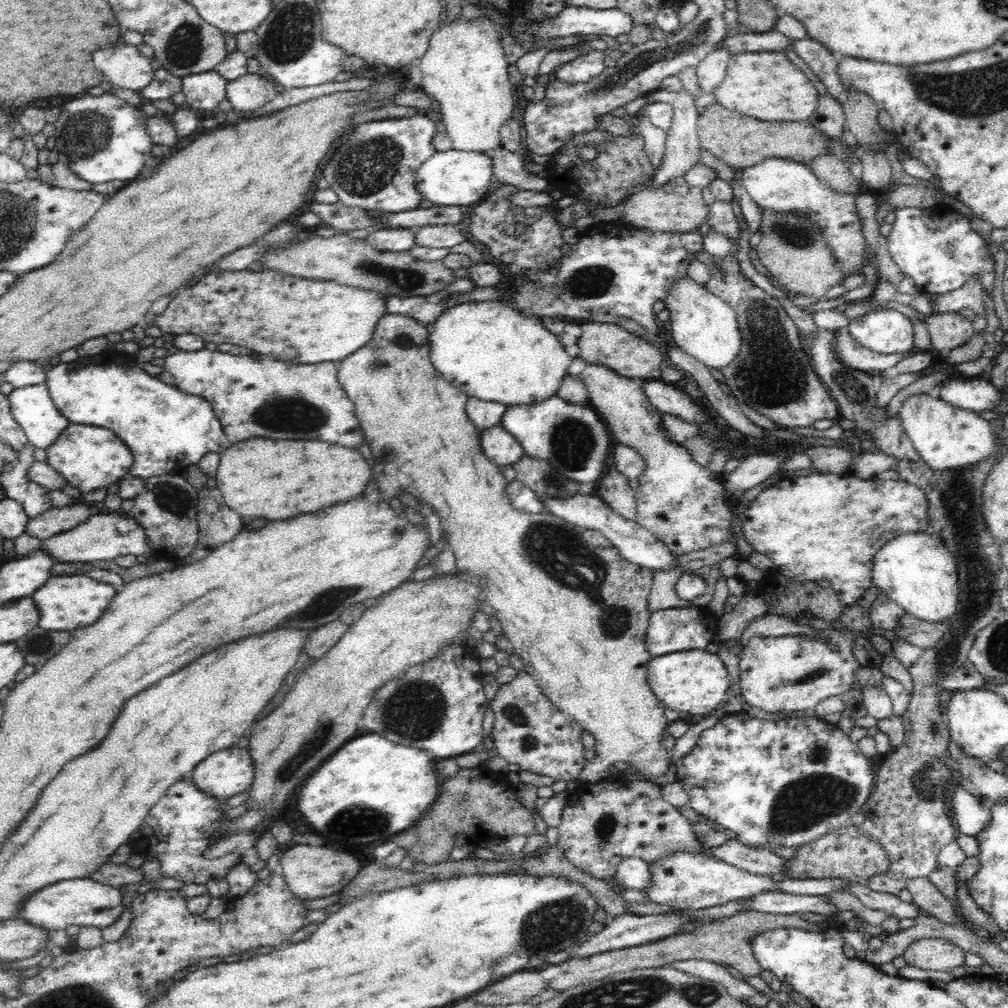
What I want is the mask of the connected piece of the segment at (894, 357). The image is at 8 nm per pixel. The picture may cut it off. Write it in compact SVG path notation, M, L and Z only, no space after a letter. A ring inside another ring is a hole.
M842 329L836 334L836 355L837 358L845 366L849 368L871 372L881 371L894 367L904 357L902 354L880 354L866 347L862 347L860 343L856 343L852 336L848 335L848 329Z

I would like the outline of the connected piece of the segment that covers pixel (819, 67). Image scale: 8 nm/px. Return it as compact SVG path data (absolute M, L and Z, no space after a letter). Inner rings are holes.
M790 39L789 48L793 48L796 54L810 66L812 72L818 76L822 84L825 84L826 90L833 99L842 101L845 99L846 90L838 75L838 62L834 53L814 40Z

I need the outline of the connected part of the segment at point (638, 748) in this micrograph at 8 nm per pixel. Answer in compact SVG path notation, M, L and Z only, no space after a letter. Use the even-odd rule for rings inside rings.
M386 313L376 323L374 334L372 339L368 340L368 344L362 346L360 350L356 350L354 354L350 354L346 360L342 360L338 364L338 381L340 386L347 392L348 399L354 404L356 418L360 421L360 428L364 432L364 436L366 436L364 440L372 448L372 454L374 454L374 460L376 460L372 474L374 474L374 480L379 487L378 496L382 498L382 501L389 502L391 498L398 496L398 491L406 490L406 492L412 494L420 502L426 502L428 505L432 505L432 509L436 509L436 513L440 517L442 530L447 532L446 546L454 550L458 569L464 571L464 573L470 573L470 575L474 575L478 579L480 577L484 579L484 592L481 594L486 596L486 602L496 612L496 618L500 621L503 635L510 640L513 652L516 652L523 660L524 670L532 678L535 678L535 682L540 687L542 694L545 694L562 714L578 721L583 730L590 732L594 736L595 758L586 763L586 766L584 766L576 780L584 783L600 782L600 780L606 779L609 776L611 772L608 767L615 762L630 764L632 770L636 770L636 774L644 776L646 781L652 782L652 776L654 778L664 776L672 765L672 762L670 762L670 752L662 747L662 739L665 737L666 726L670 724L670 721L664 715L665 704L658 700L658 697L650 688L647 679L648 665L653 657L648 653L645 641L648 622L652 614L647 604L651 586L653 585L653 571L625 559L614 546L593 549L592 546L588 546L580 538L579 530L575 529L571 523L563 518L550 513L544 514L542 512L541 514L536 514L512 508L510 499L505 491L505 486L508 483L505 482L503 469L498 467L495 462L492 462L483 453L480 444L480 431L466 413L466 404L469 397L467 394L461 393L460 390L456 390L452 384L448 384L437 373L436 368L430 361L428 334L427 327L416 321L415 318L401 314Z

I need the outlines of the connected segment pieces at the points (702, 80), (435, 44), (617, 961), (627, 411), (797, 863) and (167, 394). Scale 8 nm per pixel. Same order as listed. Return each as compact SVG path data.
M720 46L718 49L708 53L706 58L703 58L698 63L695 72L698 75L698 83L700 83L702 91L712 93L724 80L730 58L730 51Z
M442 16L434 34L430 37L426 54L419 59L422 80L417 89L424 91L432 101L440 104L443 132L452 139L452 149L466 152L479 152L490 155L502 145L501 128L514 116L514 89L510 83L509 63L504 57L501 36L506 31L498 28L487 16L478 21L466 21L462 16L455 21L447 21Z
M747 910L736 913L731 917L710 921L709 923L702 922L692 932L680 932L656 940L656 942L649 942L648 944L641 944L632 948L612 950L612 952L604 952L604 954L590 956L590 958L569 958L562 964L562 972L547 981L546 988L553 988L562 992L580 984L600 980L619 972L639 970L645 967L663 968L675 965L679 961L691 959L708 960L720 965L728 965L746 977L758 976L763 969L757 963L751 951L752 938L756 938L758 934L762 934L766 930L774 930L776 928L794 927L800 928L800 930L816 930L811 925L808 926L808 917L807 922L804 922L804 917L805 915L801 913L781 915Z
M587 364L579 377L586 385L590 406L608 425L616 442L635 448L646 461L646 470L638 477L639 486L635 489L636 521L640 526L659 538L672 556L678 557L722 544L724 540L736 542L743 536L740 515L732 513L734 504L724 491L723 473L699 466L688 448L668 442L660 425L662 415L644 393L646 380L625 378L596 364Z
M854 824L852 827L843 827L798 848L796 859L787 862L784 874L796 880L840 878L846 882L864 883L868 878L888 870L892 863L888 855L884 853L884 847L874 838L864 835L860 828Z
M95 356L94 366L76 370L76 360L54 366L46 376L50 399L56 410L72 424L101 426L117 434L132 450L131 475L147 479L178 467L190 467L208 452L224 452L230 442L204 398L192 396L147 374L136 364L103 364L106 356Z

